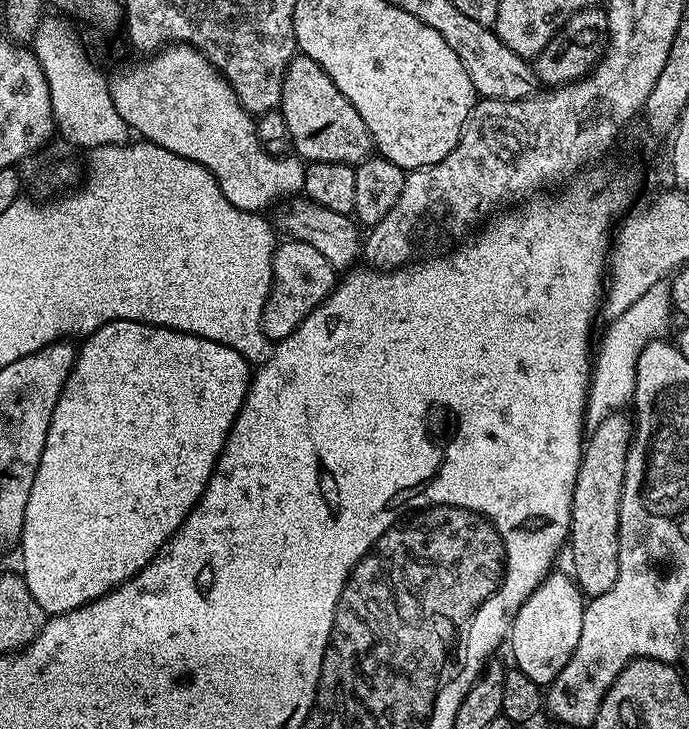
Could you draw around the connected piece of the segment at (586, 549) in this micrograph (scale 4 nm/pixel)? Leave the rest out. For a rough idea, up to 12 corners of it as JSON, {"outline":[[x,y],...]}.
{"outline":[[630,420],[595,425],[566,544],[588,598],[618,578]]}

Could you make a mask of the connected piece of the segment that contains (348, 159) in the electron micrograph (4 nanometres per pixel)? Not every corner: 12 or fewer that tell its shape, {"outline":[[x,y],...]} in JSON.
{"outline":[[296,55],[279,115],[305,162],[373,151],[366,122],[330,74]]}

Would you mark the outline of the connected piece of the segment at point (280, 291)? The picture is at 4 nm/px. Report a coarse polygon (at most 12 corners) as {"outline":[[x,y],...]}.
{"outline":[[291,238],[272,255],[262,312],[270,342],[285,340],[332,292],[336,269]]}

